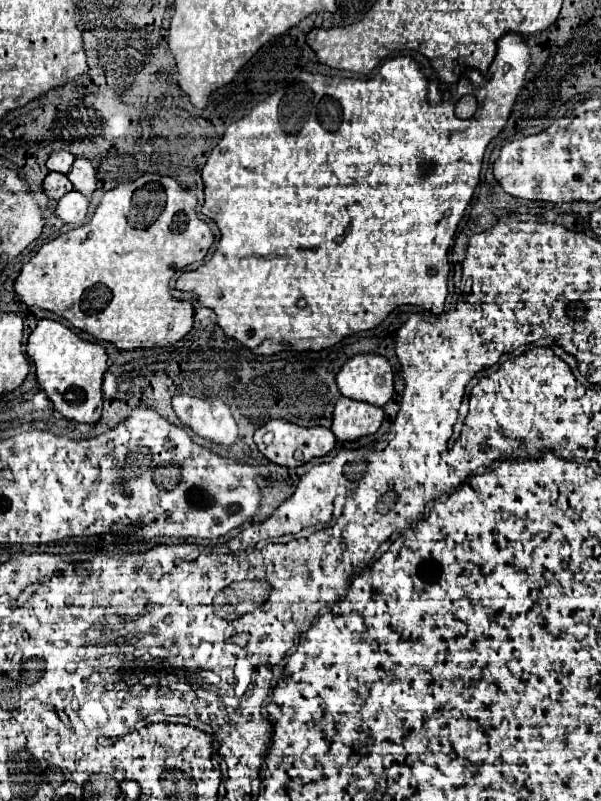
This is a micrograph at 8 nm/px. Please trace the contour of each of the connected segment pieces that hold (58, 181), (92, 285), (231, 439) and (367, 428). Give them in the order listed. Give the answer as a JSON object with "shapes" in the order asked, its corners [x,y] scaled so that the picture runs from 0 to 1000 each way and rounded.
{"shapes":[[[[83,215],[73,225],[73,240],[80,242],[80,247],[87,250],[97,250],[103,247],[113,237],[120,237],[120,227],[113,227],[113,220],[110,217],[100,217],[100,215]]],[[[236,217],[226,227],[180,237],[150,277],[77,302],[40,330],[23,355],[27,375],[83,387],[163,424],[190,427],[196,437],[283,432],[306,422],[323,404],[319,377],[290,372],[283,350],[296,337],[333,327],[356,305],[356,290],[329,272],[326,255],[329,250],[319,237],[303,235],[286,220],[266,217]]],[[[296,489],[286,494],[286,509],[303,529],[316,532],[329,544],[373,557],[386,557],[393,552],[396,532],[383,517],[383,509],[369,499],[333,499]]],[[[569,494],[556,509],[552,539],[566,552],[596,549],[602,544],[622,542],[632,534],[636,522],[639,512],[632,507]]]]}

